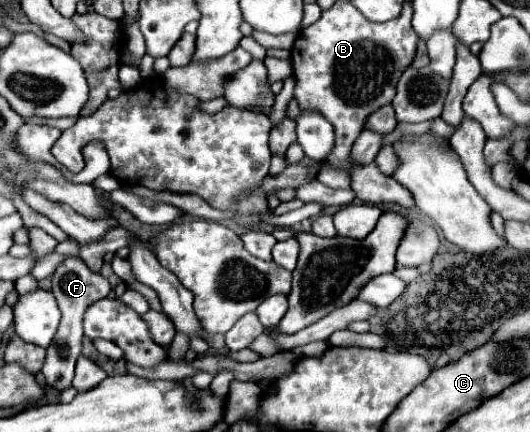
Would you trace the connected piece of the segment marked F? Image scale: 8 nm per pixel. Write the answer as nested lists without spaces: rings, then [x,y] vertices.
[[[66,258],[52,276],[52,294],[56,296],[58,308],[62,312],[62,322],[52,338],[52,344],[46,350],[46,360],[42,366],[42,374],[46,382],[58,390],[66,390],[72,384],[74,364],[82,352],[82,320],[86,310],[96,302],[110,294],[110,282],[102,276],[92,272],[80,258]]]

